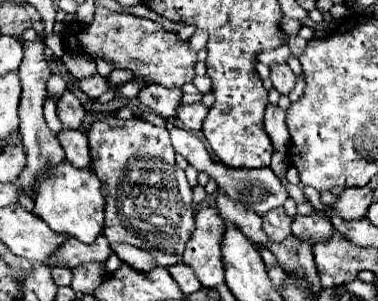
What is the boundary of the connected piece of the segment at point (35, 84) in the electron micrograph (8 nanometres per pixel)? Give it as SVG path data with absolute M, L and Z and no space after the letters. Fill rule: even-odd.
M37 35L37 39L33 41L23 41L23 53L25 57L19 66L19 79L21 79L21 103L19 103L19 133L21 139L25 141L25 151L27 151L27 165L19 175L19 181L25 189L27 195L33 195L31 187L33 187L33 177L37 177L37 169L43 169L47 163L57 165L57 161L65 159L65 153L55 137L55 133L47 127L45 117L43 117L43 103L47 99L47 81L53 75L51 71L51 63L45 55L45 35Z

